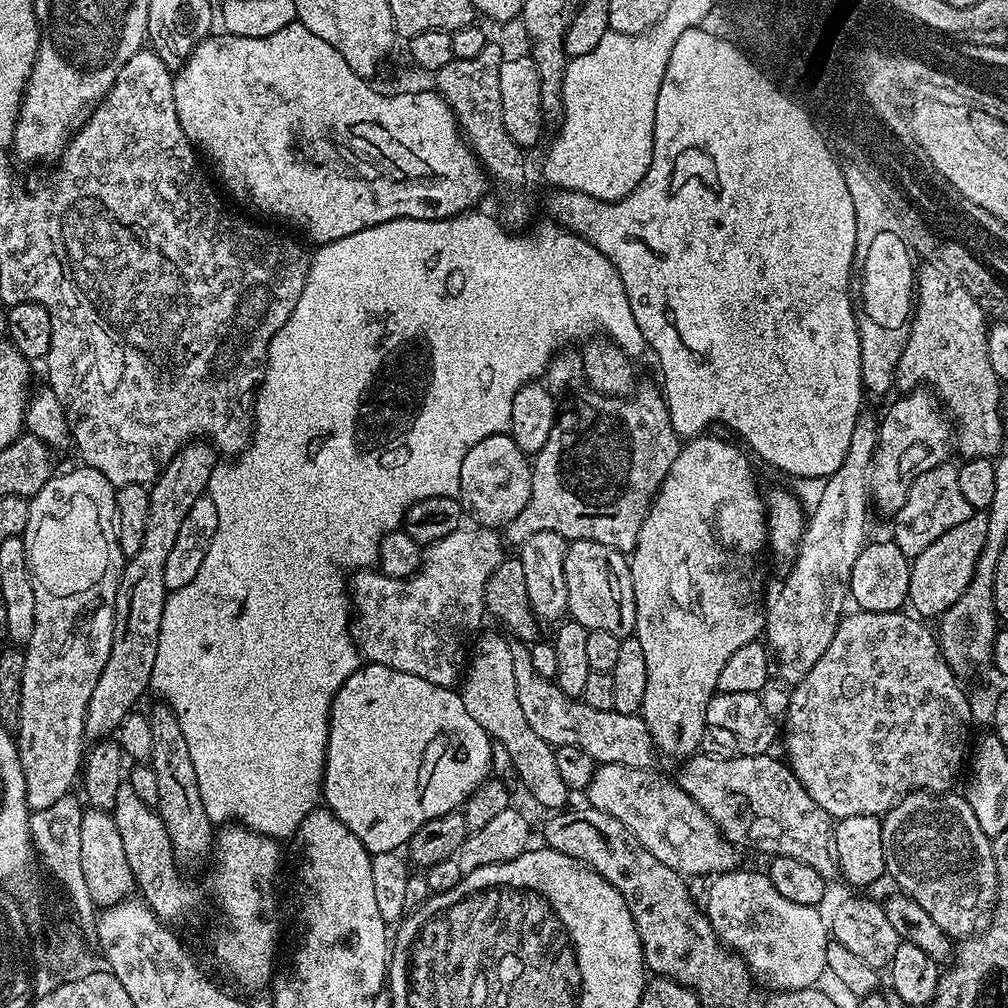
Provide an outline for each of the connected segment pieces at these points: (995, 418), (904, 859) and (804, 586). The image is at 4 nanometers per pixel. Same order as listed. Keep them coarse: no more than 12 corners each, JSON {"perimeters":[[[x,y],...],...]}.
{"perimeters":[[[947,272],[916,277],[901,393],[927,386],[961,457],[1005,447],[989,321]],[[910,792],[880,825],[887,877],[958,940],[995,903],[963,795]],[[877,417],[856,419],[763,635],[794,686],[826,654],[866,543]]]}

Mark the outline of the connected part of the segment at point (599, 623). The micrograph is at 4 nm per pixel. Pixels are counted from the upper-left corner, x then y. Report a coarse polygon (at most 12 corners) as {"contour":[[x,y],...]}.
{"contour":[[602,542],[564,550],[567,615],[636,630],[632,566]]}

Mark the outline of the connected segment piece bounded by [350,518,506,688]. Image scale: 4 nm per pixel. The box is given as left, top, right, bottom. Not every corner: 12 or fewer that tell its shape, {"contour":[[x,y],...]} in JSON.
{"contour":[[468,518],[420,569],[357,571],[370,664],[456,688],[505,560]]}

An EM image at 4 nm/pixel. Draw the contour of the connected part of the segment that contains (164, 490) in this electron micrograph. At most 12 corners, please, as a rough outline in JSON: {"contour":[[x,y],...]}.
{"contour":[[197,438],[150,485],[124,561],[110,658],[84,734],[111,737],[149,691],[166,558],[218,452]]}

